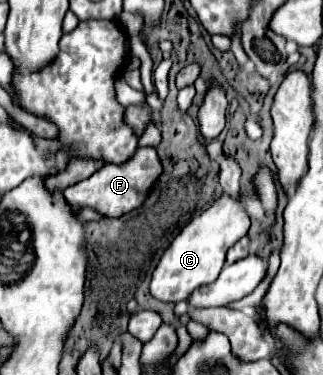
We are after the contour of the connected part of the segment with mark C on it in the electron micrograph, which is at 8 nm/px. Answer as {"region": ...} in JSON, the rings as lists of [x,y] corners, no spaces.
{"region":[[[243,192],[243,198],[227,198],[225,194],[211,206],[207,208],[201,216],[193,218],[177,236],[175,240],[167,246],[163,256],[159,258],[151,282],[149,282],[149,292],[153,298],[161,302],[181,302],[191,296],[191,292],[203,284],[211,284],[223,264],[225,264],[225,254],[227,250],[241,240],[247,230],[249,230],[249,216],[245,212],[245,198],[247,194]]]}

